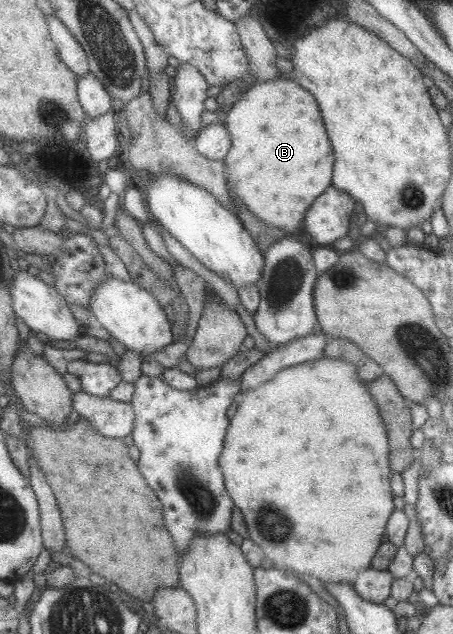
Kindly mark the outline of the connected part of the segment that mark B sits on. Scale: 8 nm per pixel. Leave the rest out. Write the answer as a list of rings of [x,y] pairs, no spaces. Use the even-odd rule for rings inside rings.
[[[278,76],[268,81],[254,82],[226,111],[225,127],[231,145],[222,161],[230,190],[236,193],[236,198],[246,206],[246,210],[262,224],[274,226],[286,234],[300,228],[300,222],[303,222],[304,213],[312,200],[331,185],[330,176],[333,173],[334,156],[316,100],[289,77]]]

